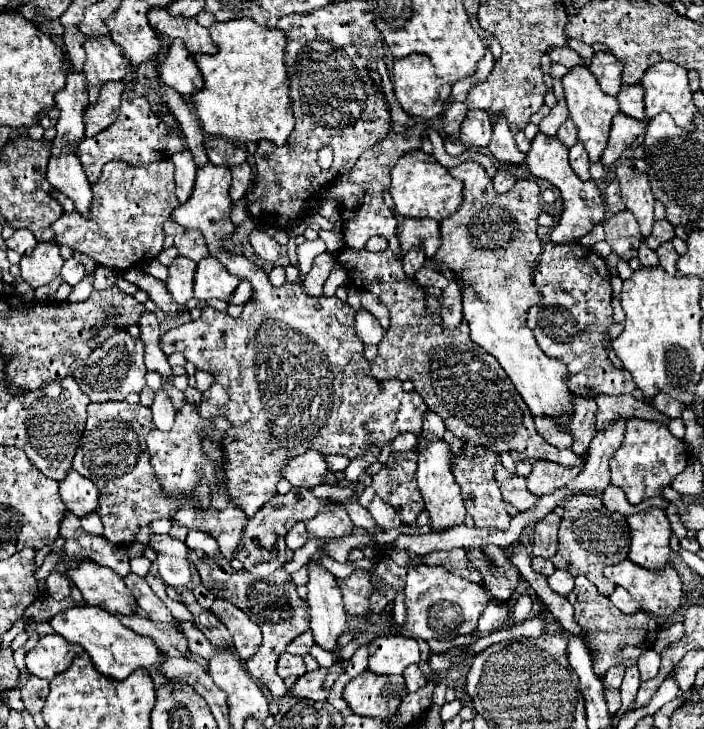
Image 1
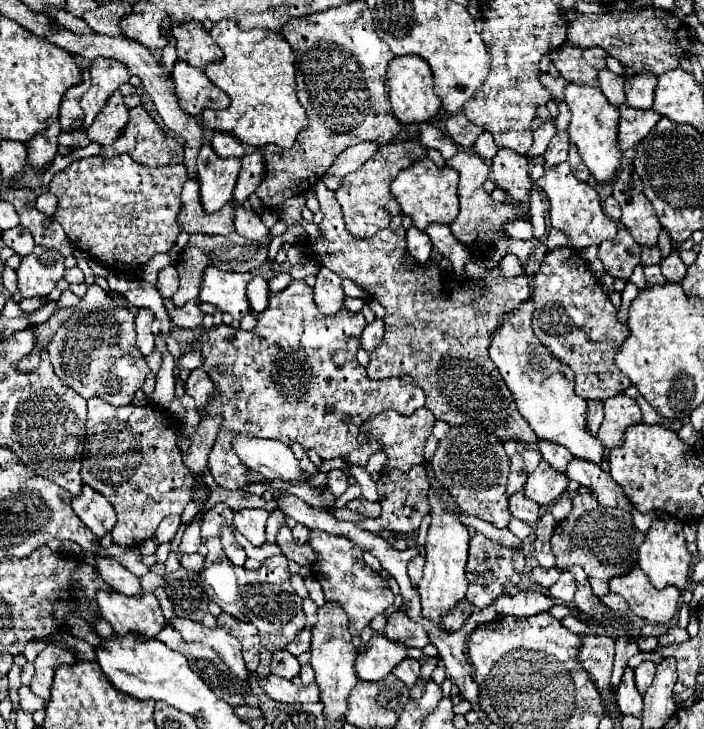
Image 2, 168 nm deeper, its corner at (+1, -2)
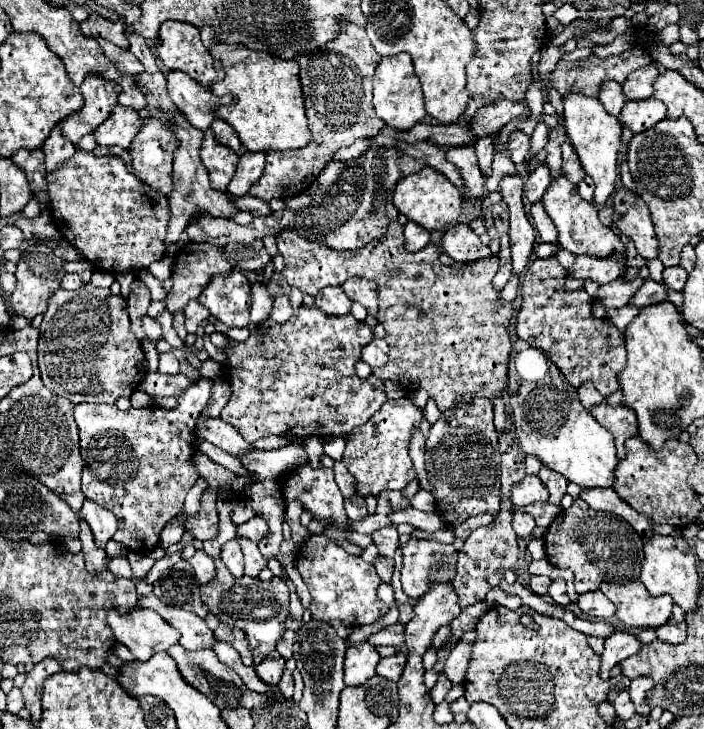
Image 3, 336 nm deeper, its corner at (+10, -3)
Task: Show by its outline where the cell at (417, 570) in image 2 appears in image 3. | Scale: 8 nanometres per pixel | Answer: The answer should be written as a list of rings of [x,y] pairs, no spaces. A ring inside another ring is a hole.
[[[411,537],[409,543],[401,547],[401,551],[401,585],[403,592],[409,597],[421,597],[423,584],[424,592],[425,589],[427,592],[430,581],[443,582],[454,579],[457,549],[453,545]]]

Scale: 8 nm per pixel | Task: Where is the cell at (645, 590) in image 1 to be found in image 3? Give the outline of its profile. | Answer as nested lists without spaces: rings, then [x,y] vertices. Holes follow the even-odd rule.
[[[641,581],[627,583],[627,585],[613,585],[613,583],[601,583],[601,591],[615,603],[621,623],[627,627],[637,629],[649,629],[649,627],[661,627],[669,621],[673,599],[669,595],[653,597],[649,591],[645,591]]]

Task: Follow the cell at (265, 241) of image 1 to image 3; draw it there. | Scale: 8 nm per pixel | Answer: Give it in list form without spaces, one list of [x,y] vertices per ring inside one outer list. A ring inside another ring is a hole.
[[[175,115],[173,121],[173,131],[179,139],[179,147],[175,151],[175,161],[173,161],[173,191],[169,193],[169,225],[167,225],[167,243],[177,243],[179,235],[185,231],[185,227],[189,227],[189,223],[193,223],[197,217],[201,217],[203,213],[211,215],[211,217],[233,217],[237,213],[237,209],[233,207],[231,199],[227,193],[215,191],[209,185],[209,175],[205,171],[205,165],[201,163],[199,157],[199,149],[203,143],[203,133],[195,127],[191,127],[191,123],[183,117],[183,115]]]

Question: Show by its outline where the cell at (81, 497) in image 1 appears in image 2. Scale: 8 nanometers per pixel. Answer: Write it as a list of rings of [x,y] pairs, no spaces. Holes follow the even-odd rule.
[[[84,484],[82,492],[72,498],[72,510],[96,536],[102,536],[114,528],[116,512],[112,504],[88,484]]]

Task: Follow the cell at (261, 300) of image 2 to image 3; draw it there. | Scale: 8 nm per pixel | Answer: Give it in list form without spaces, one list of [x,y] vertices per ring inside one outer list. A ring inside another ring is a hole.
[[[261,281],[253,283],[253,305],[251,305],[251,321],[257,325],[261,321],[265,321],[271,315],[273,309],[273,297],[269,295],[269,291],[265,289],[265,285]]]

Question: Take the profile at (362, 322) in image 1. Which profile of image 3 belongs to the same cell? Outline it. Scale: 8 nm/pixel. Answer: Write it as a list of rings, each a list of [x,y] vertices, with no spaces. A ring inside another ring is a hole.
[[[375,339],[373,343],[369,343],[369,347],[365,347],[363,361],[369,363],[371,367],[383,367],[387,363],[387,353],[389,353],[389,347],[385,339]]]

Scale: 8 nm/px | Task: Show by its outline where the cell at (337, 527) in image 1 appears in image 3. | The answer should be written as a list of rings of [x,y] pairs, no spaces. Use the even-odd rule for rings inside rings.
[[[319,537],[313,543],[305,543],[301,547],[299,557],[299,573],[311,591],[311,615],[317,621],[331,621],[339,619],[347,625],[369,625],[375,623],[379,617],[389,613],[389,605],[385,605],[377,597],[377,587],[381,579],[373,565],[365,563],[359,555],[349,555],[345,549],[337,547],[329,537]]]

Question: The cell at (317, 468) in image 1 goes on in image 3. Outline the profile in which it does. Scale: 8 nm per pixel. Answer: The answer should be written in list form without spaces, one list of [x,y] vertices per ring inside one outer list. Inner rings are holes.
[[[197,417],[197,433],[201,435],[201,439],[225,449],[227,453],[239,457],[239,453],[251,449],[251,445],[241,439],[241,435],[237,435],[237,431],[233,431],[233,427],[229,427],[229,423],[221,421],[221,419],[211,419],[211,417]]]

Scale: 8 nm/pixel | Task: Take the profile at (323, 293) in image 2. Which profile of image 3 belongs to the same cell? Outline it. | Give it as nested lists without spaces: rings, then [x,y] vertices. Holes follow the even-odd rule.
[[[325,287],[315,297],[317,309],[325,315],[345,315],[351,311],[351,301],[341,287]]]

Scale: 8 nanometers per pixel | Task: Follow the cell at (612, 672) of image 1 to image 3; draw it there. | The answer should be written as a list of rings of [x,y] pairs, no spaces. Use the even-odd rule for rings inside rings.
[[[617,631],[615,635],[611,635],[605,641],[605,651],[601,655],[601,671],[599,677],[601,679],[609,679],[609,671],[613,665],[617,665],[619,661],[635,655],[639,649],[643,647],[643,643],[639,641],[637,635],[627,633],[627,631]]]

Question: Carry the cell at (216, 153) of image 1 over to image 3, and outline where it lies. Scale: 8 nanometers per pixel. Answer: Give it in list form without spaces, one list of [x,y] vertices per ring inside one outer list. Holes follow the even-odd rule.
[[[215,119],[211,129],[215,131],[215,137],[221,145],[225,147],[231,147],[235,153],[241,153],[241,141],[239,141],[239,135],[237,131],[227,123],[227,121],[221,121],[221,119]]]

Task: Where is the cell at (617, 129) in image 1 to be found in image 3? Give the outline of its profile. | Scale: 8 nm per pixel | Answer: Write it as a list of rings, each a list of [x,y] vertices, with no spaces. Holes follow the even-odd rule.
[[[641,99],[641,101],[627,101],[619,121],[621,125],[627,125],[633,133],[645,131],[649,127],[653,127],[657,121],[667,117],[667,109],[665,105],[661,105],[659,99]]]

